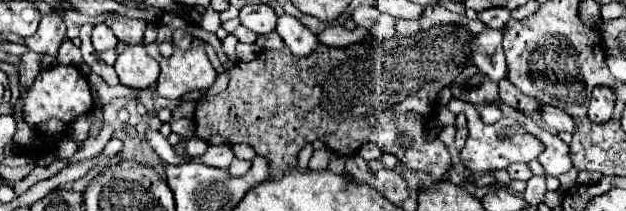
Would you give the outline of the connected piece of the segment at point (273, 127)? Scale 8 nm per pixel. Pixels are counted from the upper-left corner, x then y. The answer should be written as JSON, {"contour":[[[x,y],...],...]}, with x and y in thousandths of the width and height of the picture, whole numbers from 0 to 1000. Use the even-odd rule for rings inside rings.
{"contour":[[[712,109],[712,118],[693,118],[690,137],[661,156],[661,166],[655,166],[655,175],[629,166],[629,175],[617,185],[617,204],[613,204],[613,185],[607,185],[607,175],[594,175],[594,185],[565,204],[565,213],[559,213],[559,223],[521,223],[521,213],[511,204],[511,213],[498,242],[498,261],[492,261],[492,270],[473,270],[473,261],[466,261],[457,223],[447,232],[447,242],[431,242],[431,232],[425,232],[425,242],[419,242],[419,251],[415,251],[406,289],[399,289],[399,299],[374,299],[374,318],[364,327],[367,384],[364,384],[364,412],[361,412],[355,441],[348,441],[348,450],[326,450],[323,469],[313,479],[313,526],[310,526],[313,649],[319,649],[323,668],[329,668],[329,678],[335,678],[335,687],[351,687],[351,678],[364,678],[364,687],[396,678],[399,697],[406,697],[406,716],[409,716],[412,735],[428,744],[431,839],[435,839],[435,848],[447,848],[447,839],[454,839],[457,820],[470,810],[470,801],[476,791],[476,725],[479,725],[479,706],[482,706],[489,678],[511,659],[511,668],[518,668],[534,725],[540,725],[540,735],[546,725],[550,744],[565,735],[581,678],[591,678],[591,668],[604,678],[617,725],[623,725],[626,697],[629,697],[629,725],[626,725],[626,735],[633,735],[642,782],[649,782],[652,801],[661,801],[661,810],[681,810],[681,820],[690,829],[693,858],[709,858],[709,848],[712,848],[712,810],[716,810],[716,791],[719,791],[719,725],[716,725],[716,706],[709,697],[709,678],[700,668],[700,659],[690,668],[690,678],[677,668],[677,621],[681,621],[681,592],[684,592],[687,564],[690,564],[693,479],[700,469],[703,422],[712,412],[712,403],[722,403],[722,393],[728,384],[728,365],[735,355],[735,336],[744,318],[744,289],[751,299],[751,280],[754,280],[754,213],[751,213],[751,194],[754,194],[754,175],[757,175],[757,166],[748,147],[748,128],[732,118],[732,109]],[[639,640],[649,640],[649,649],[658,659],[655,697],[639,697],[639,687],[636,687]]]}

